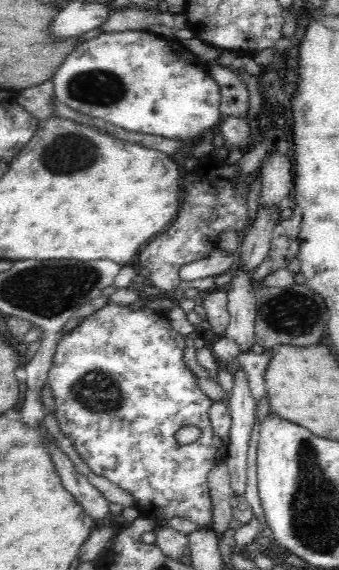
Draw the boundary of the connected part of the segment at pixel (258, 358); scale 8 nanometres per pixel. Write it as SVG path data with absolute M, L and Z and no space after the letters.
M265 350L261 354L246 351L241 352L234 360L236 367L245 370L248 386L252 389L252 396L256 401L255 418L261 421L266 418L268 410L270 410L269 398L266 396L265 372L272 355L271 350Z

